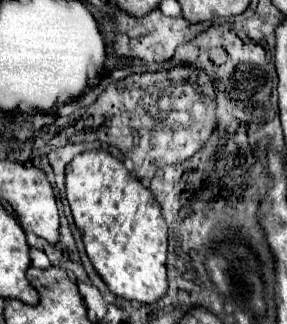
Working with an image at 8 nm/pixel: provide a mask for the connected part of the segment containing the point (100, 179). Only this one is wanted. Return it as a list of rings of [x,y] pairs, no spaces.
[[[90,150],[78,154],[66,166],[66,200],[70,204],[70,212],[74,216],[76,228],[82,230],[82,240],[86,254],[100,274],[104,284],[112,294],[126,300],[136,300],[140,304],[158,302],[168,290],[166,278],[166,254],[168,254],[168,228],[162,218],[162,210],[154,200],[152,192],[144,188],[126,168],[124,164],[108,154],[106,150]]]

